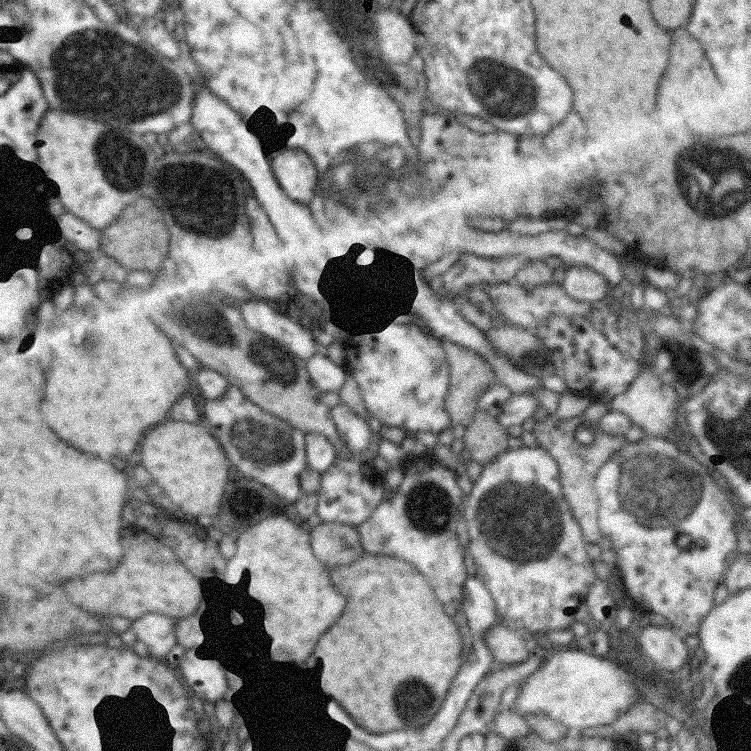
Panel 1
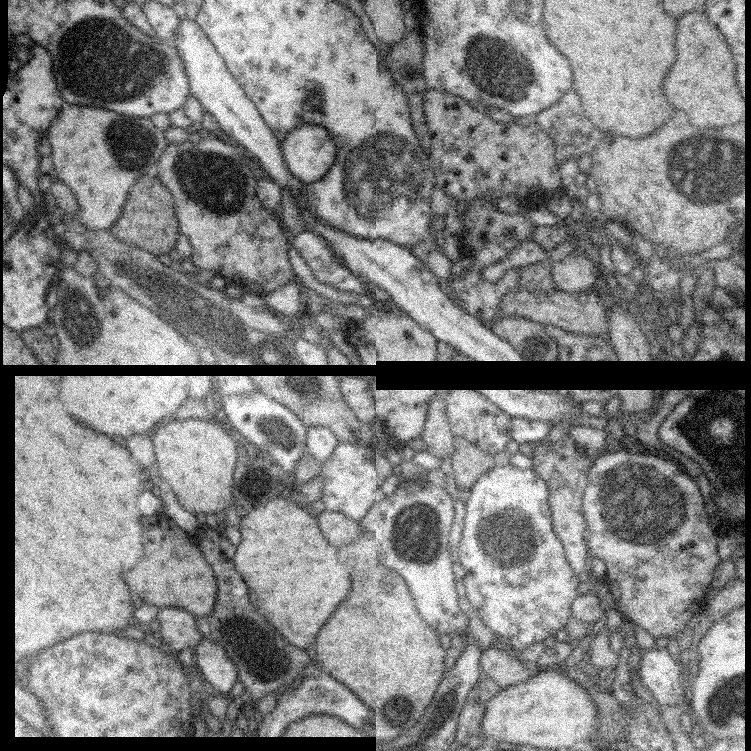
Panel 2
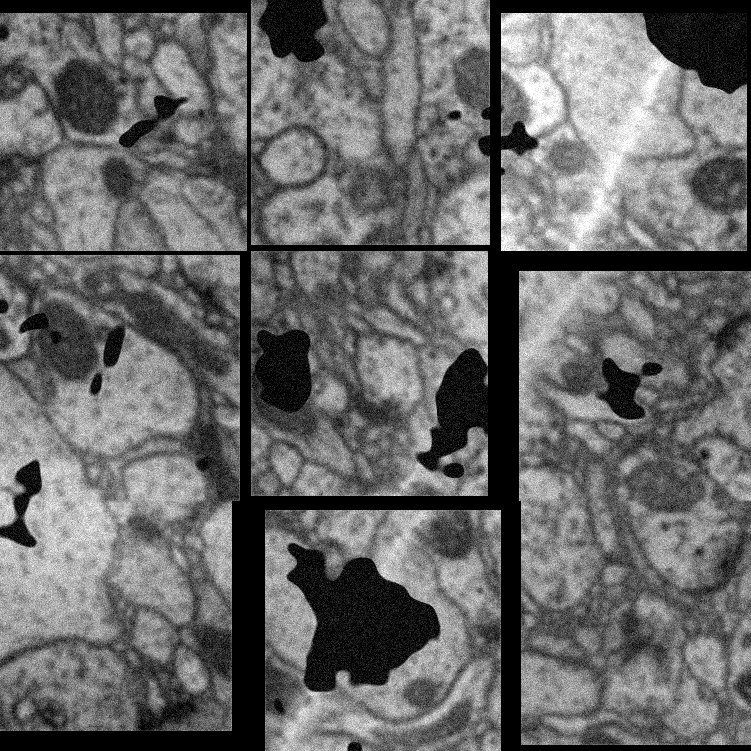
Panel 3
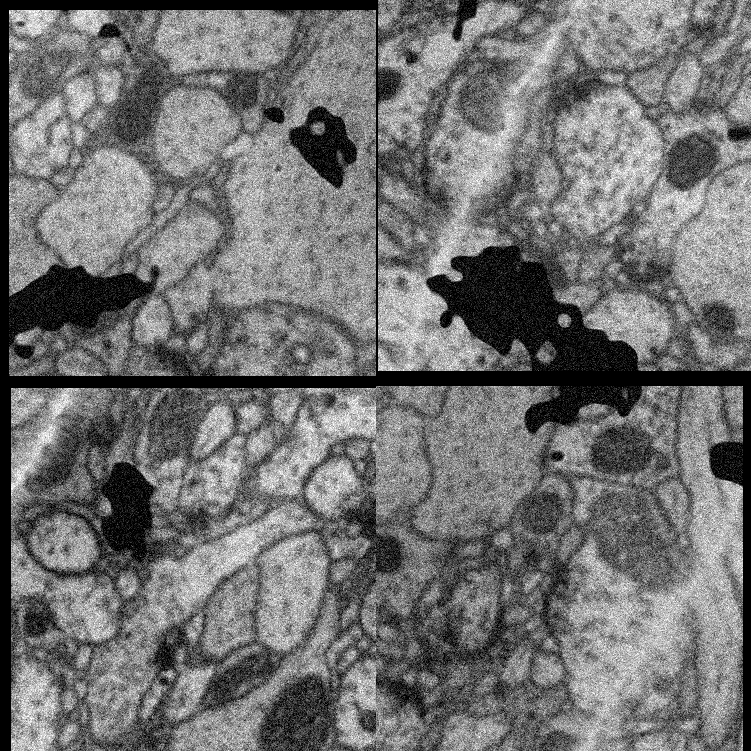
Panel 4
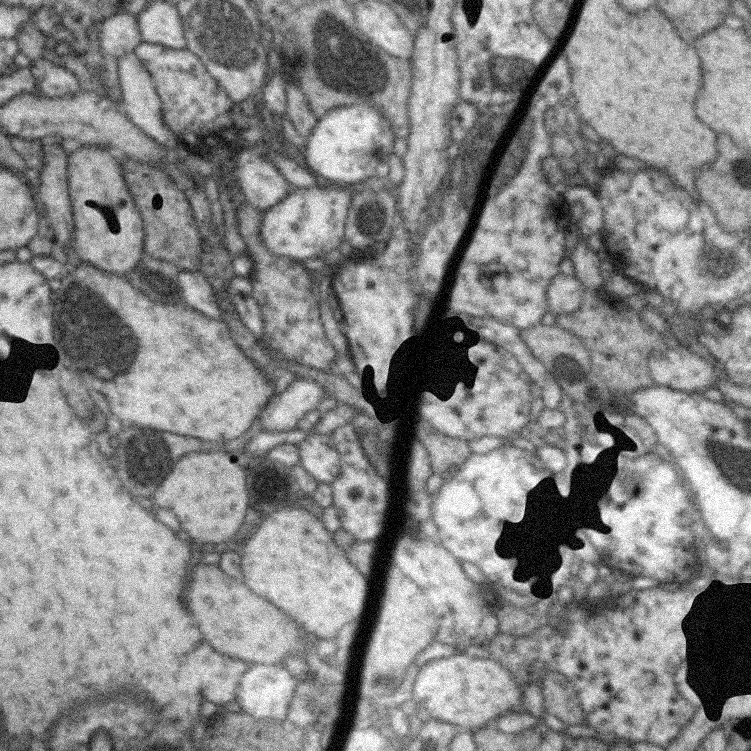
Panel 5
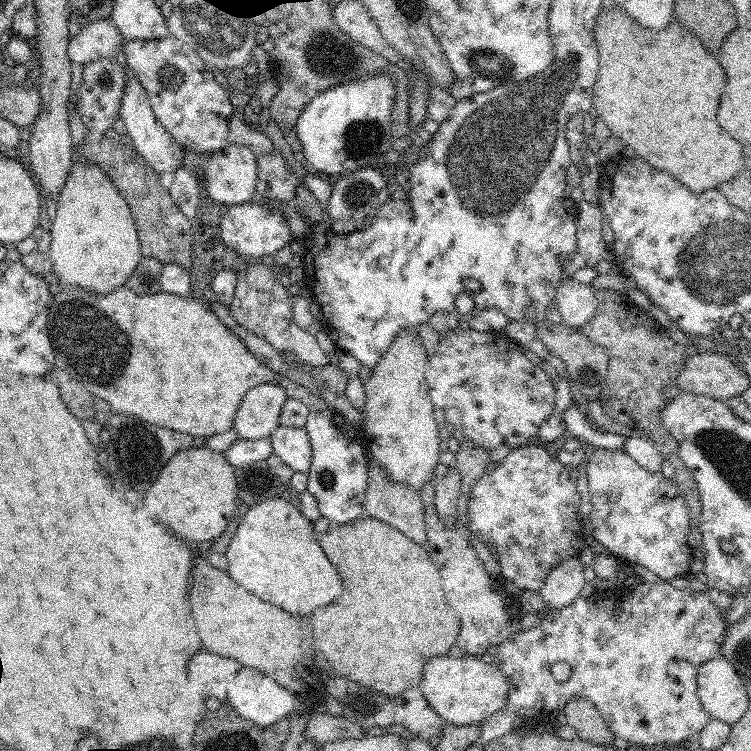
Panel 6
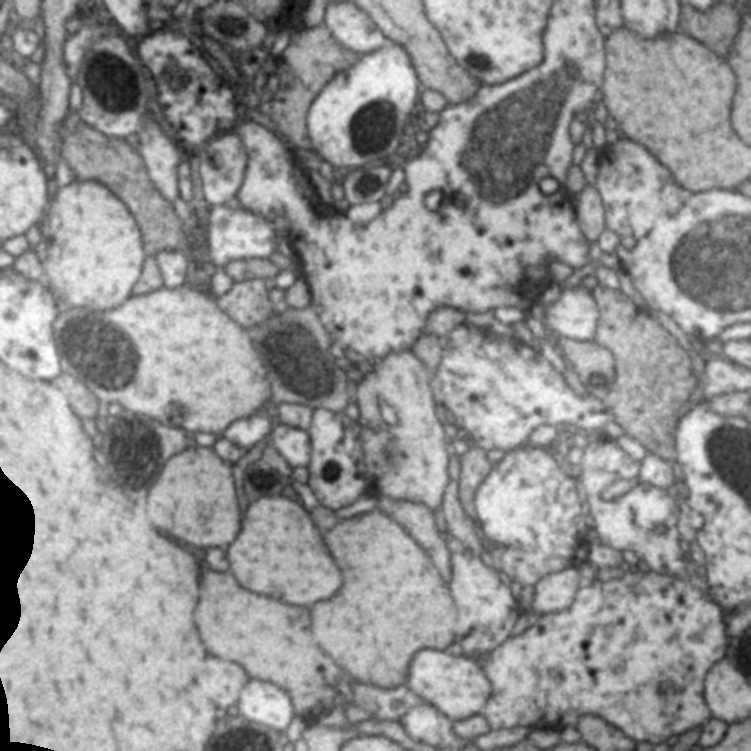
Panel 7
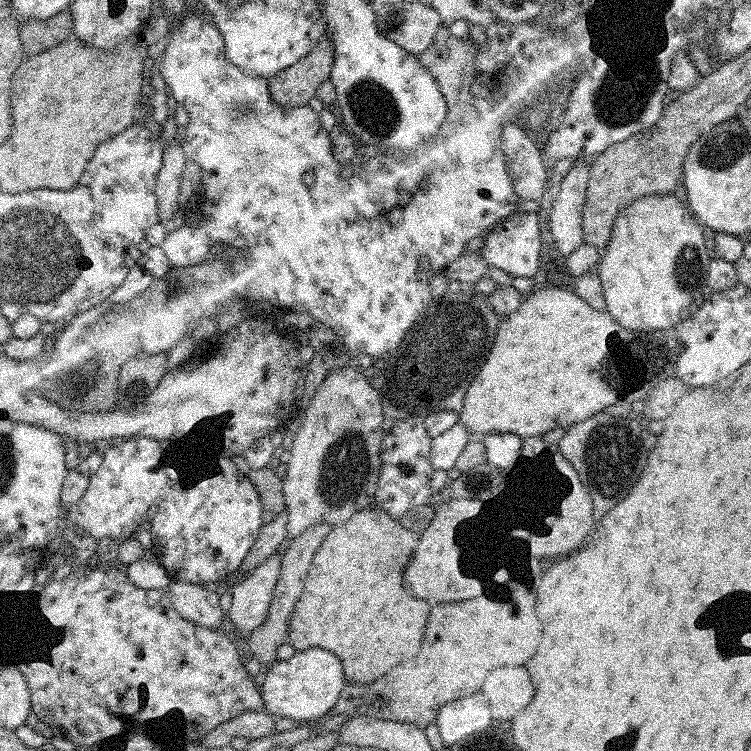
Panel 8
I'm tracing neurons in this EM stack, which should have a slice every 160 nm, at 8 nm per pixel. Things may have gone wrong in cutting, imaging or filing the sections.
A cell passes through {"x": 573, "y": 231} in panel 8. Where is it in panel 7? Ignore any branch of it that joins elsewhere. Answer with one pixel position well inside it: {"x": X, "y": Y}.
{"x": 162, "y": 155}

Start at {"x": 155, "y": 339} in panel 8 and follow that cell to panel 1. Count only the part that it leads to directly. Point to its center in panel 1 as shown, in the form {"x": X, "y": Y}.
{"x": 583, "y": 285}

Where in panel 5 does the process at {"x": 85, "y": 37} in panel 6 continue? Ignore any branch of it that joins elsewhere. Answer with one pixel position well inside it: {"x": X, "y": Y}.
{"x": 120, "y": 35}

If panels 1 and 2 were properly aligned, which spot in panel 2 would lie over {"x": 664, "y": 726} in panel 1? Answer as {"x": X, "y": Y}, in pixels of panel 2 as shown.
{"x": 650, "y": 743}

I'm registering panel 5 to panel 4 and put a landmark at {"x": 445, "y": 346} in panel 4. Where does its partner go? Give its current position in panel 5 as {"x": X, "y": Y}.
{"x": 671, "y": 717}

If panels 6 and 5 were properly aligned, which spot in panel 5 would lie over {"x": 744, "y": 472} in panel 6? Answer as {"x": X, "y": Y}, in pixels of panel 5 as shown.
{"x": 739, "y": 470}

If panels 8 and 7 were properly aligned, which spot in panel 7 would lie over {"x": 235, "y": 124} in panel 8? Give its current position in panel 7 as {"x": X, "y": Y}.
{"x": 524, "y": 129}

